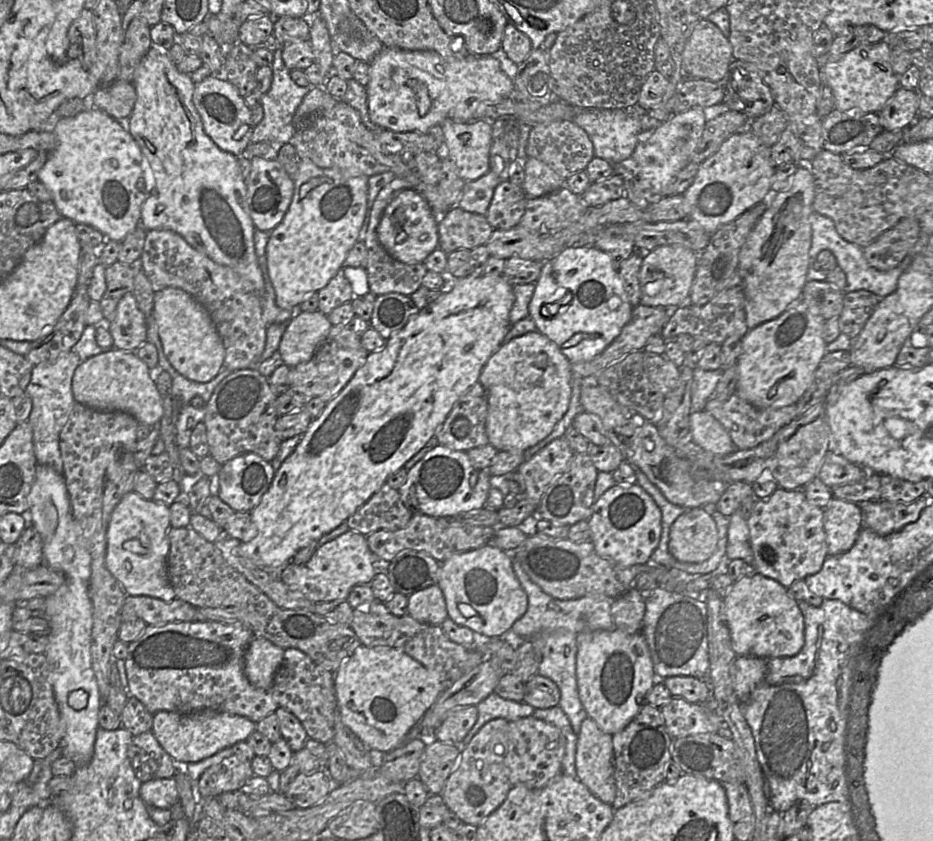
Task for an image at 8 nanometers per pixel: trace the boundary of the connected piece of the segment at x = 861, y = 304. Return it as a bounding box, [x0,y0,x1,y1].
[838,290,881,339]

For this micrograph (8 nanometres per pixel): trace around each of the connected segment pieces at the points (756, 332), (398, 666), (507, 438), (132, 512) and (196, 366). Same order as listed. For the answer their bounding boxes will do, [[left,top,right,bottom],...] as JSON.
[[735,299,826,409],[334,644,444,752],[478,331,572,451],[106,490,176,601],[152,287,225,383]]

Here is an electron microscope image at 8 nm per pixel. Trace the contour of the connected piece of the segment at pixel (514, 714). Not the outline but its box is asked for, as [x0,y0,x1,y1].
[455,692,535,751]

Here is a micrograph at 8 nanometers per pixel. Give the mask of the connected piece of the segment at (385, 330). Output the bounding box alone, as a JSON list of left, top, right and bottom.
[370,293,420,340]

